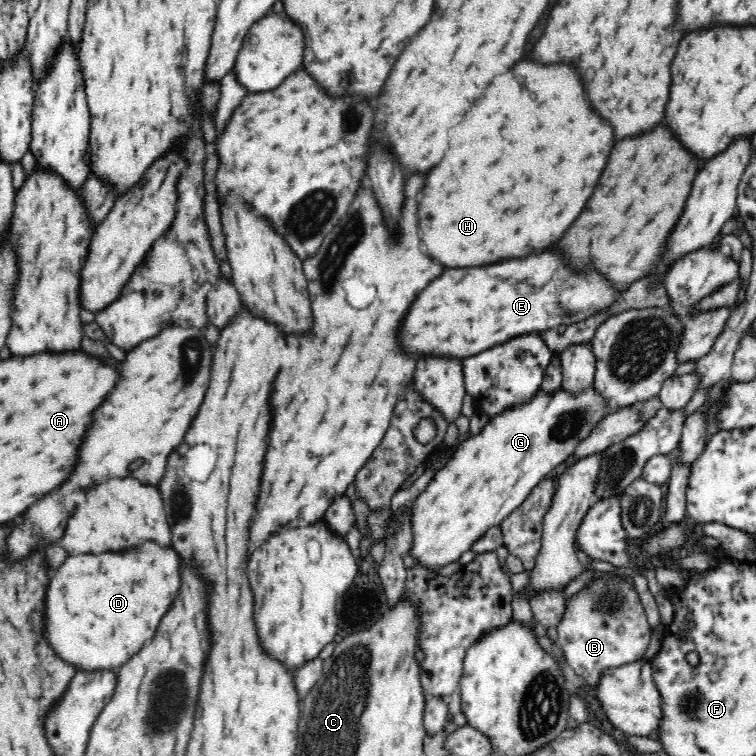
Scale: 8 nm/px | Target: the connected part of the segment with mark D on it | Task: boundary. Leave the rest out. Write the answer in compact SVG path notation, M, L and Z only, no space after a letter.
M148 542L134 550L104 552L98 556L70 556L50 576L44 609L44 634L54 652L77 671L116 671L156 634L160 618L170 610L180 586L180 556Z

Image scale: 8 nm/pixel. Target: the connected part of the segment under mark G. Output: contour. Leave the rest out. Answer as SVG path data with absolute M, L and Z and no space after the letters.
M594 383L582 392L566 392L563 387L556 392L538 390L526 404L516 404L506 412L489 419L484 429L466 439L444 466L435 472L428 486L413 501L410 524L412 546L409 554L419 566L432 572L450 562L456 562L468 552L472 542L484 536L492 527L498 527L509 514L518 508L530 491L544 478L561 470L573 454L574 449L596 428L609 410L607 400L597 391Z

